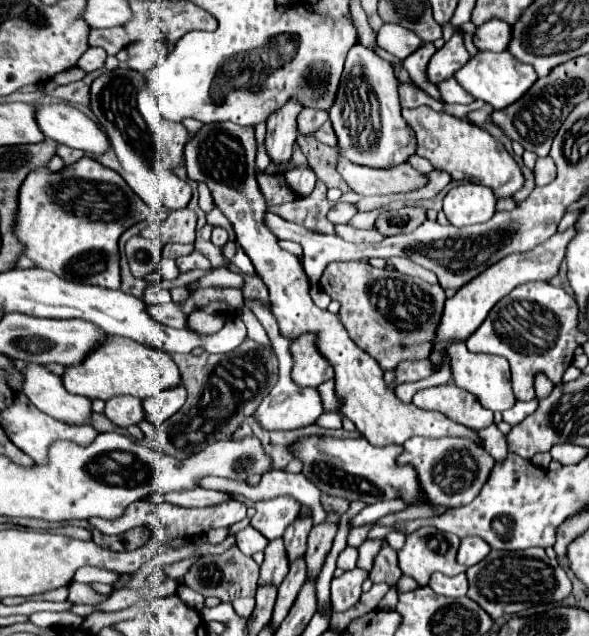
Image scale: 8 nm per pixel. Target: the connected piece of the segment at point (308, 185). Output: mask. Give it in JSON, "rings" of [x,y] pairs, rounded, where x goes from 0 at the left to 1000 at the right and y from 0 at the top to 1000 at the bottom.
{"rings":[[[518,261],[518,264],[491,264],[487,267],[487,292],[494,296],[494,302],[501,302],[504,311],[521,311],[531,302],[535,292],[535,270]]]}

